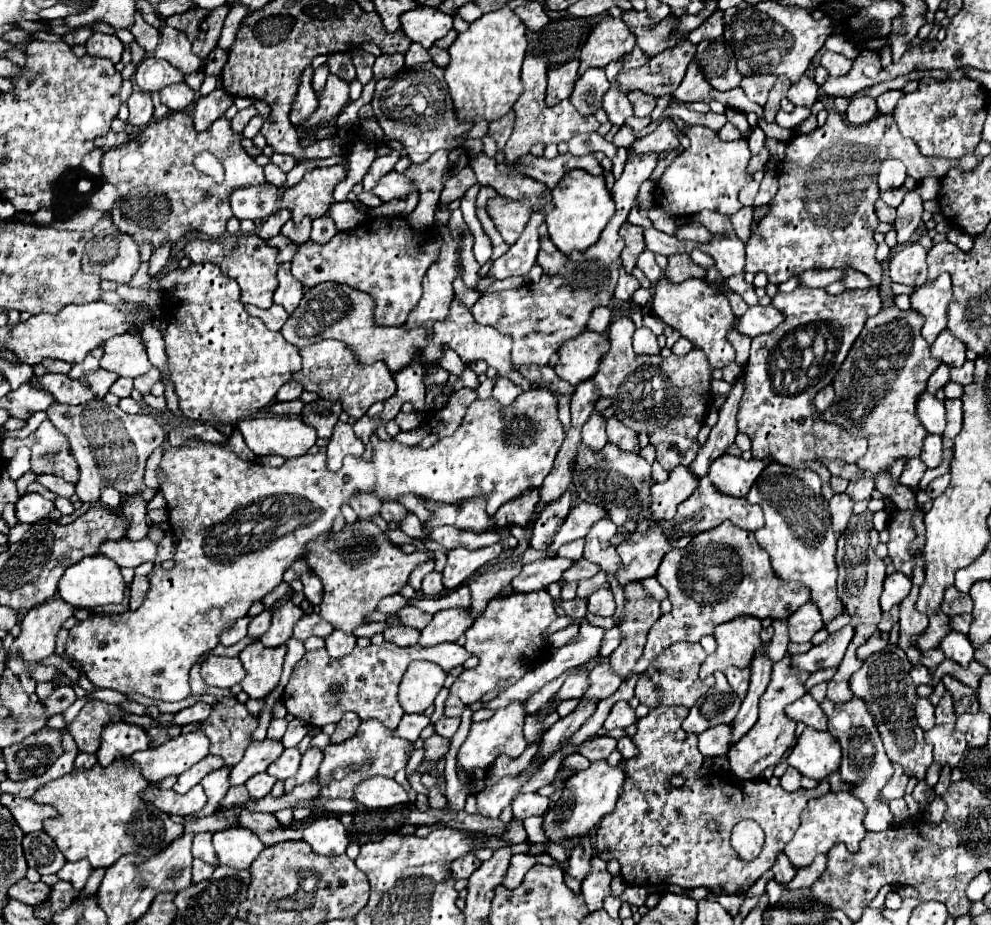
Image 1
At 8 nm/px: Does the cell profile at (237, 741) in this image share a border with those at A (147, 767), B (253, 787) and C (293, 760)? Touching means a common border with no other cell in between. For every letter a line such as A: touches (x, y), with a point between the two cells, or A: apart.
A: touches (207, 737)
B: apart
C: apart

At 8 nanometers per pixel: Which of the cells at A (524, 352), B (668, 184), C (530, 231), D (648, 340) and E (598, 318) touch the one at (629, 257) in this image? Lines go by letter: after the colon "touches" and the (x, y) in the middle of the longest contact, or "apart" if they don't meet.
A: touches (623, 241)
B: apart
C: apart
D: apart
E: apart

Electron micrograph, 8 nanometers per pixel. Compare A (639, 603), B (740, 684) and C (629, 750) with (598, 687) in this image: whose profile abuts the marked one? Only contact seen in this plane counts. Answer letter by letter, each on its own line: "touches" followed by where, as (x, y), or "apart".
A: touches (613, 670)
B: apart
C: apart

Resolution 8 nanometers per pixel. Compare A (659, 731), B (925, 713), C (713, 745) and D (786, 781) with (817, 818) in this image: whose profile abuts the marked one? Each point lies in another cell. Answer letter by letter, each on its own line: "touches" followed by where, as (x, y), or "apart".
A: touches (800, 818)
B: apart
C: apart
D: apart

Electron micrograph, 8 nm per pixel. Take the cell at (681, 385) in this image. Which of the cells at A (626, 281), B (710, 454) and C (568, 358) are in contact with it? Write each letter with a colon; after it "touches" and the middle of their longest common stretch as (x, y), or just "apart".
A: apart
B: touches (695, 456)
C: touches (603, 354)

